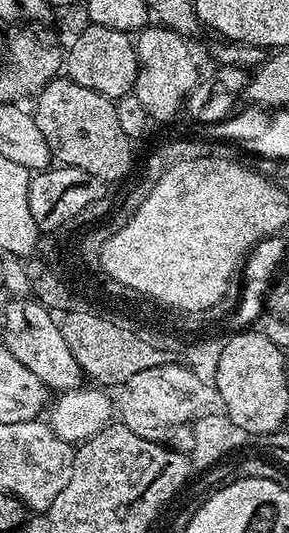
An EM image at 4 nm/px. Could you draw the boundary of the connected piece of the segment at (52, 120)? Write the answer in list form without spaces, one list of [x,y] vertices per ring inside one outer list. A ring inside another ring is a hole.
[[[57,76],[52,82],[45,84],[45,88],[34,99],[33,113],[37,128],[41,128],[41,136],[45,136],[45,144],[49,144],[49,152],[56,163],[81,168],[108,184],[121,181],[130,172],[133,140],[125,136],[125,131],[117,120],[117,108],[112,99],[89,88],[81,88],[81,84],[77,84],[72,78]]]

